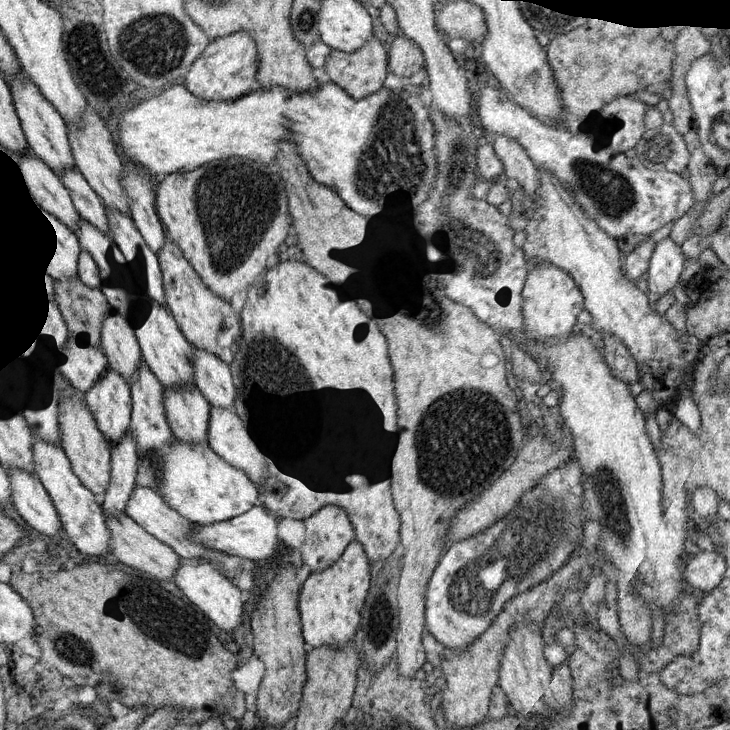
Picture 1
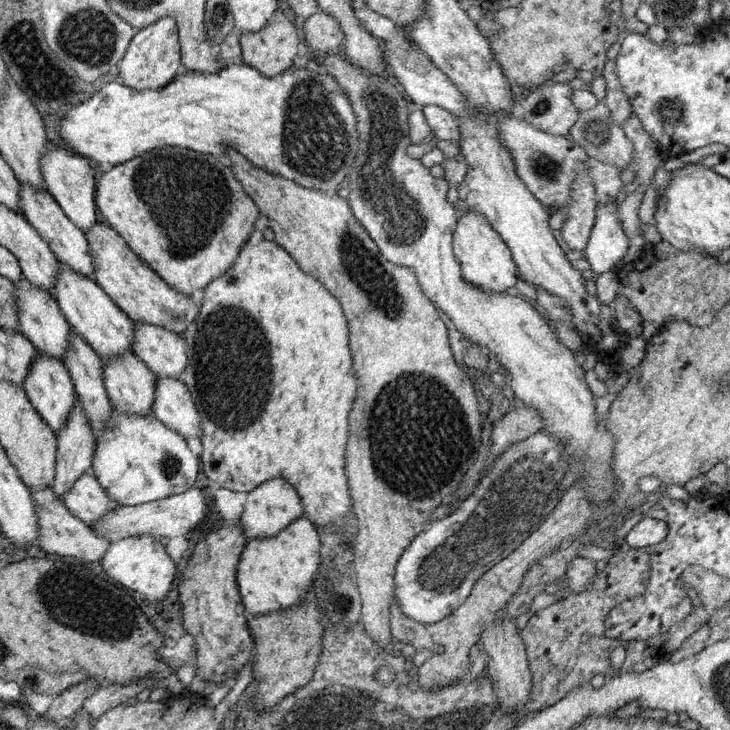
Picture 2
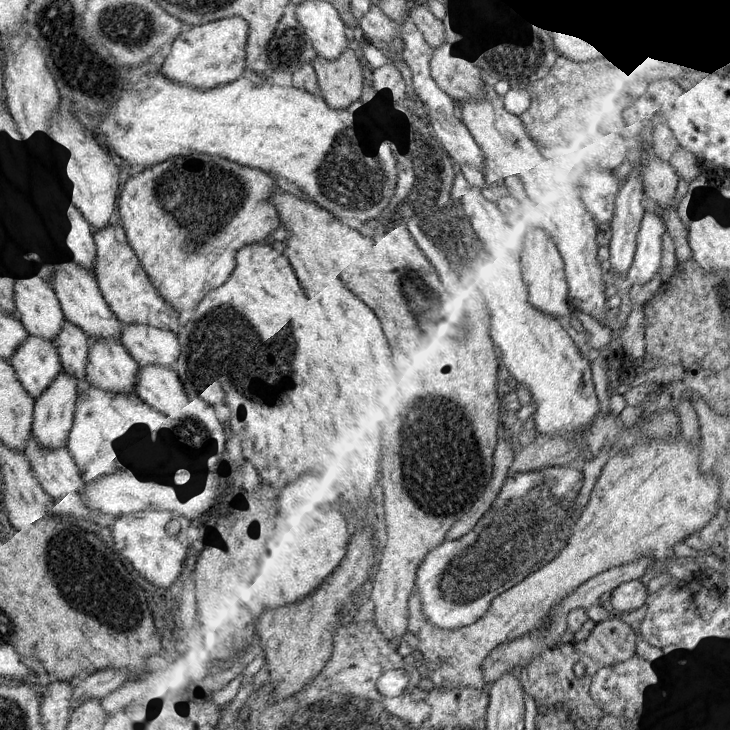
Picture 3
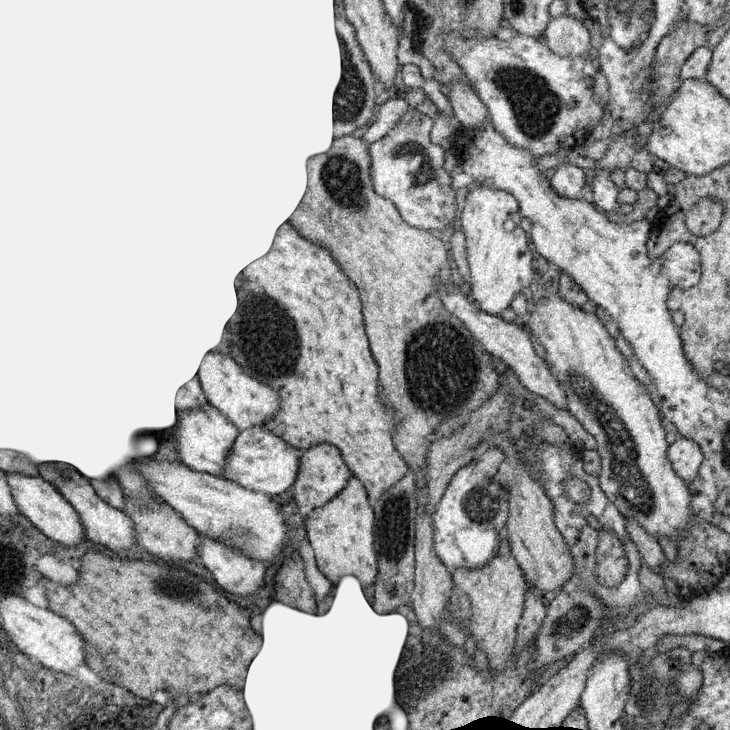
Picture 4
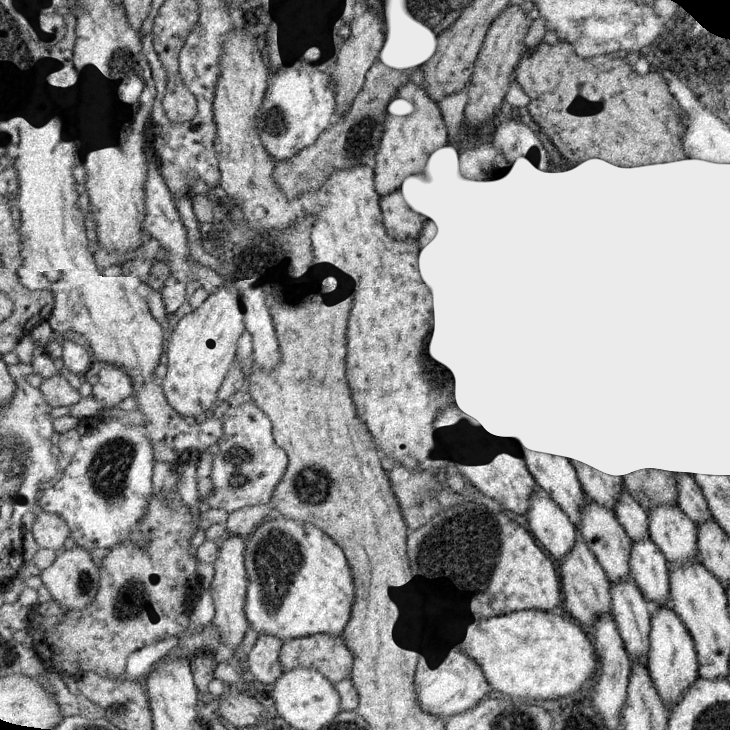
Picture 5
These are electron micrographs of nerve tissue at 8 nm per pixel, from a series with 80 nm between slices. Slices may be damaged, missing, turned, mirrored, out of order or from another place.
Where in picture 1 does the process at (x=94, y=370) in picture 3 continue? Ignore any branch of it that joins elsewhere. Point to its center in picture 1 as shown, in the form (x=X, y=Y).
(x=188, y=413)

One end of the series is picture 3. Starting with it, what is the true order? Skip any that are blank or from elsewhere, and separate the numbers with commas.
3, 2, 1, 4, 5

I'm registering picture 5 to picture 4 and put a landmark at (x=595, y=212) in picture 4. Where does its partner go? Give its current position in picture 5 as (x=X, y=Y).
(x=92, y=354)

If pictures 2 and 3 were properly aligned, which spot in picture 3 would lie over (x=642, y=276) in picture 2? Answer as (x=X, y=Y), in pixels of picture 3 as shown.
(x=671, y=309)

